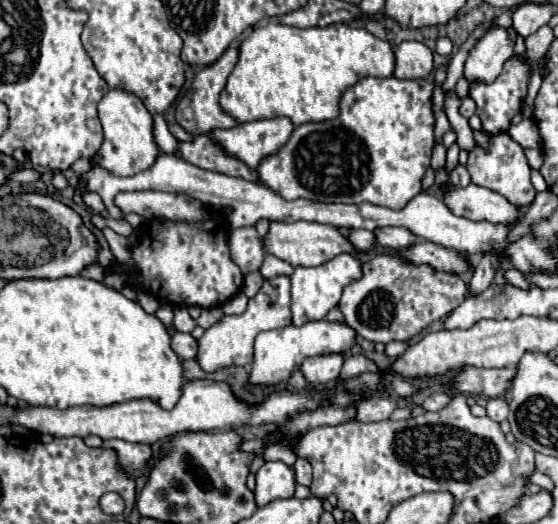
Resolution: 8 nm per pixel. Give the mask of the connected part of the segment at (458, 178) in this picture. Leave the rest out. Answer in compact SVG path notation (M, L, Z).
M457 165L455 167L455 171L451 173L451 183L457 189L463 189L463 187L467 187L471 183L471 177L469 177L469 173L467 173L467 169L463 165Z

